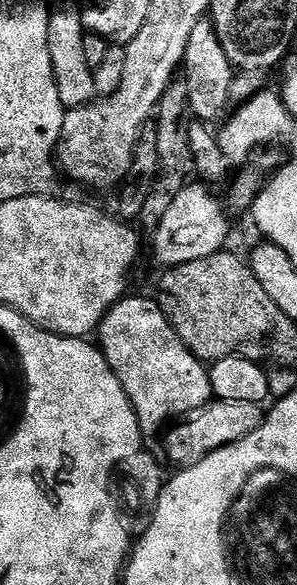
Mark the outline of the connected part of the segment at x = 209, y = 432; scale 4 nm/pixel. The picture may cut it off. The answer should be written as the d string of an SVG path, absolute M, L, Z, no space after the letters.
M213 400L187 420L181 421L177 425L181 425L177 430L167 431L169 434L164 442L164 450L168 453L169 460L173 462L173 467L193 466L206 456L210 456L210 452L218 452L218 448L226 448L250 436L250 432L254 432L254 428L258 428L265 417L265 411L258 402L249 404L242 400Z

